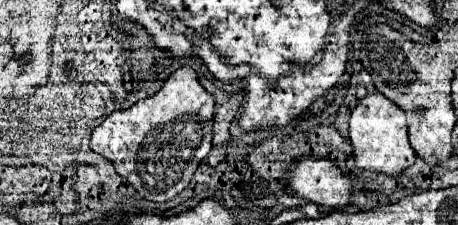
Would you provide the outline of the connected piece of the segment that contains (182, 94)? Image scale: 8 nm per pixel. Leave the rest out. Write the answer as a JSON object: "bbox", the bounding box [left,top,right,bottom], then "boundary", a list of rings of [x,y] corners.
{"bbox":[91,68,215,202],"boundary":[[[179,68],[163,88],[135,106],[111,112],[91,132],[91,150],[105,156],[145,200],[167,202],[187,188],[193,172],[211,150],[215,98],[203,90],[193,68]]]}

